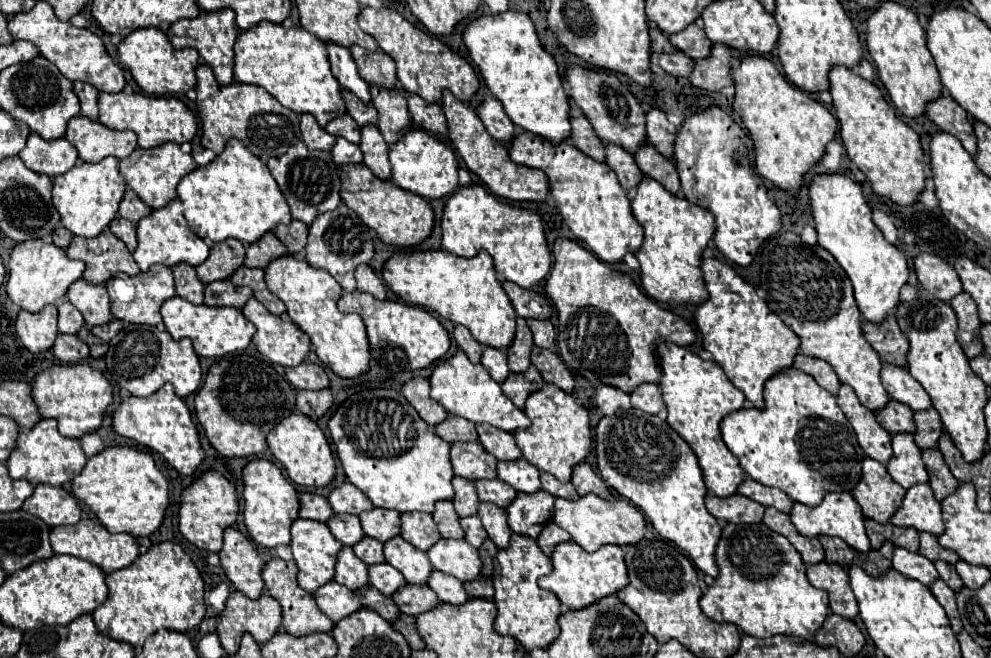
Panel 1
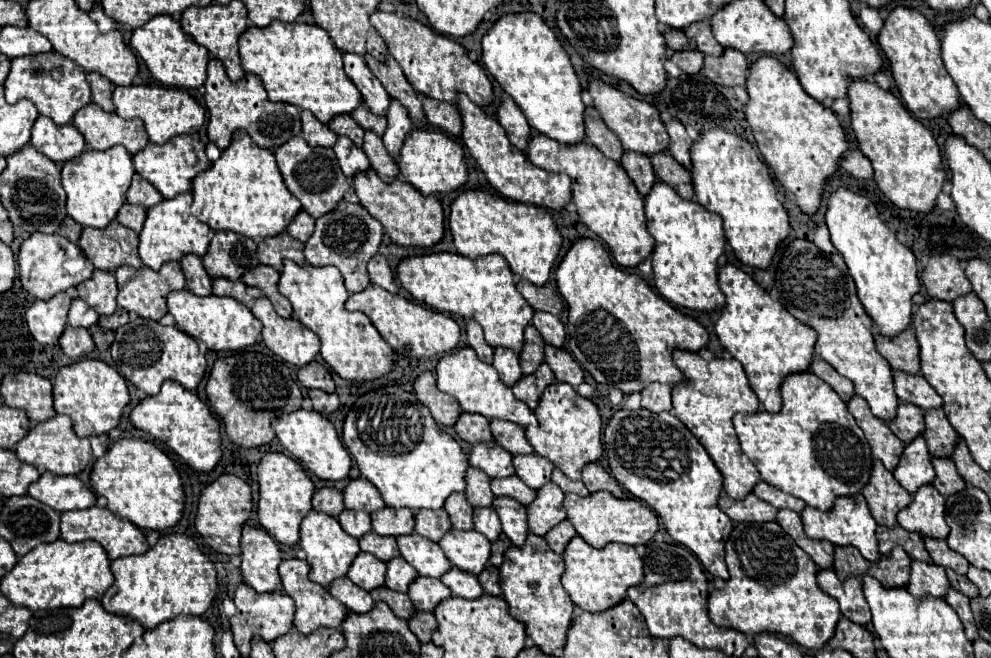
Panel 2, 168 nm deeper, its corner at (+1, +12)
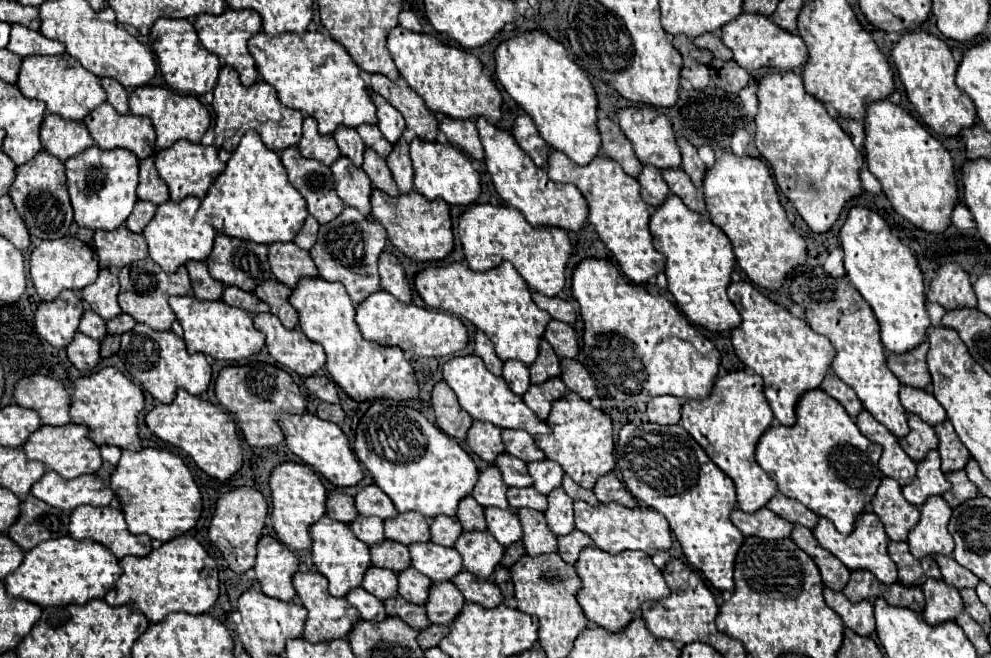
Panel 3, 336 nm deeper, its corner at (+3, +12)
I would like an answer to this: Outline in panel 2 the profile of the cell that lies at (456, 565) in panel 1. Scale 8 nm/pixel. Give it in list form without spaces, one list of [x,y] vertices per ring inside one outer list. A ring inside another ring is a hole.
[[[450,530],[438,542],[452,566],[462,568],[470,574],[480,574],[490,558],[490,540],[480,536],[476,530]]]

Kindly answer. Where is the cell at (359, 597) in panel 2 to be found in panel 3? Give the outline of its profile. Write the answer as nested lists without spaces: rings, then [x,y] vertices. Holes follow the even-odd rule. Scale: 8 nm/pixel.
[[[354,588],[354,592],[350,592],[350,596],[346,596],[346,600],[358,608],[362,620],[372,620],[372,622],[380,622],[384,620],[388,614],[384,610],[384,604],[372,596],[370,592],[366,592],[364,588]]]

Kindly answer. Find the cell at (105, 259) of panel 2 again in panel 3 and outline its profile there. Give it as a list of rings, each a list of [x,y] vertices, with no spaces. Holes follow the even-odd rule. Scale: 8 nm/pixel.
[[[126,226],[108,232],[108,230],[96,230],[94,242],[92,242],[100,268],[118,270],[126,264],[132,264],[134,260],[142,260],[148,256],[148,246],[142,234],[130,232]]]

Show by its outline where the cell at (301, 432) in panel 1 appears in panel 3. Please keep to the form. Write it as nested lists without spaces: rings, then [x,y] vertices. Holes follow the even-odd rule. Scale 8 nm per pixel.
[[[286,414],[286,416],[282,416],[280,426],[284,430],[288,448],[304,464],[314,468],[318,474],[322,474],[334,486],[356,486],[364,478],[364,470],[362,470],[354,450],[350,448],[348,436],[340,430],[340,426],[326,422],[326,420],[318,418],[316,414],[300,414],[300,416]]]

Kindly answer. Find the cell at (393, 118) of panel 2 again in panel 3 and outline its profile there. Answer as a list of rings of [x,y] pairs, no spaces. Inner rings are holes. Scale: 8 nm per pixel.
[[[400,140],[394,144],[392,154],[386,158],[386,164],[400,188],[402,194],[408,194],[414,190],[414,172],[412,172],[412,160],[408,156],[408,144],[406,140]]]

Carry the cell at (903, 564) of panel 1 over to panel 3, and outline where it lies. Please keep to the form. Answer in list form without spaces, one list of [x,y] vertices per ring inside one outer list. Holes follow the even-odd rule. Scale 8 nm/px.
[[[928,580],[922,590],[926,596],[926,608],[922,616],[930,626],[956,620],[956,616],[964,610],[960,592],[956,588],[950,588],[944,580]]]

